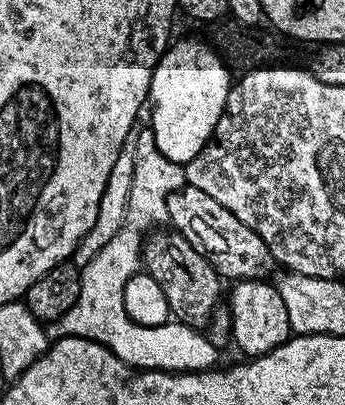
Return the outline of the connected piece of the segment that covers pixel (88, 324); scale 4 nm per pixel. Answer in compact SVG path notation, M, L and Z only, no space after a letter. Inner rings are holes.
M142 127L135 149L134 177L131 180L124 224L99 250L97 256L81 269L79 302L75 302L75 306L71 306L71 310L67 310L63 318L48 325L50 337L82 336L94 340L105 348L110 348L120 360L131 367L147 372L203 372L218 367L216 346L211 341L204 340L198 329L184 326L144 328L129 317L123 306L123 290L142 267L143 237L168 221L168 196L184 184L184 167L171 162L171 158L164 156L159 146L155 146L152 127Z

